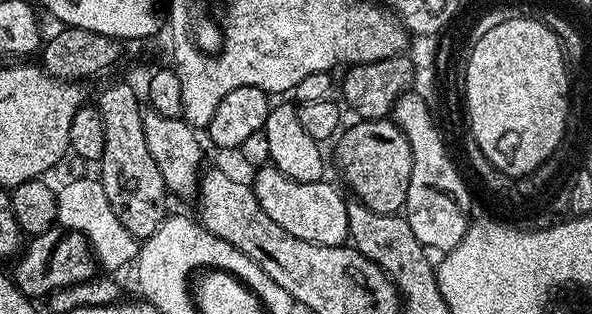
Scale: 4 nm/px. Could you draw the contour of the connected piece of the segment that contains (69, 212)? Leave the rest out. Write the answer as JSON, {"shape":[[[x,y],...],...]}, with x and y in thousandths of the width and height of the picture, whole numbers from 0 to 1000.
{"shape":[[[169,570],[123,573],[105,599],[98,596],[95,615],[96,713],[106,720],[105,729],[137,739],[149,755],[172,857],[204,854],[209,841],[223,844],[230,831],[233,755],[216,739],[201,694],[194,694],[194,669],[188,669],[188,643],[181,643],[181,618]]]}

